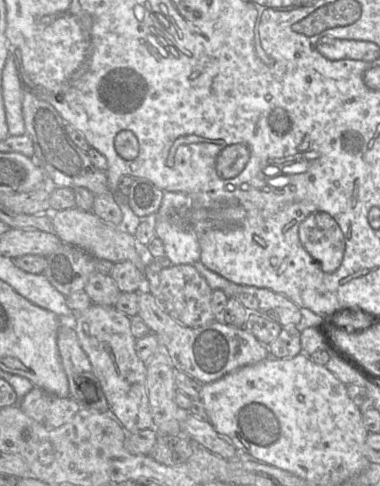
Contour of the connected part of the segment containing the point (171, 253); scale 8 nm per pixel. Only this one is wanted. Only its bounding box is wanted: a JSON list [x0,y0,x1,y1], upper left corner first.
[153,191,200,265]

